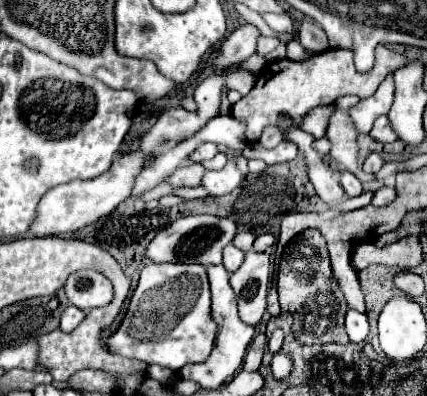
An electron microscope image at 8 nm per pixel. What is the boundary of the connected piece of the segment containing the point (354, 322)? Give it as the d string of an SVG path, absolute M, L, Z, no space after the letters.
M349 309L349 311L347 311L347 317L345 317L345 327L347 327L347 335L349 335L349 341L351 341L351 343L361 343L361 341L365 341L367 329L369 329L367 315Z

